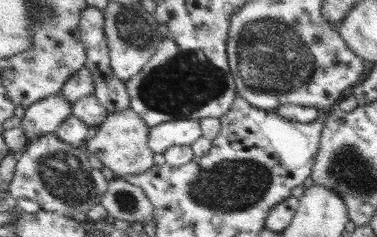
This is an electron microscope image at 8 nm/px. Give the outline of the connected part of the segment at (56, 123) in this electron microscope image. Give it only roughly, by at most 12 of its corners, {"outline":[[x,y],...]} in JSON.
{"outline":[[62,93],[35,101],[21,123],[27,147],[73,114]]}

